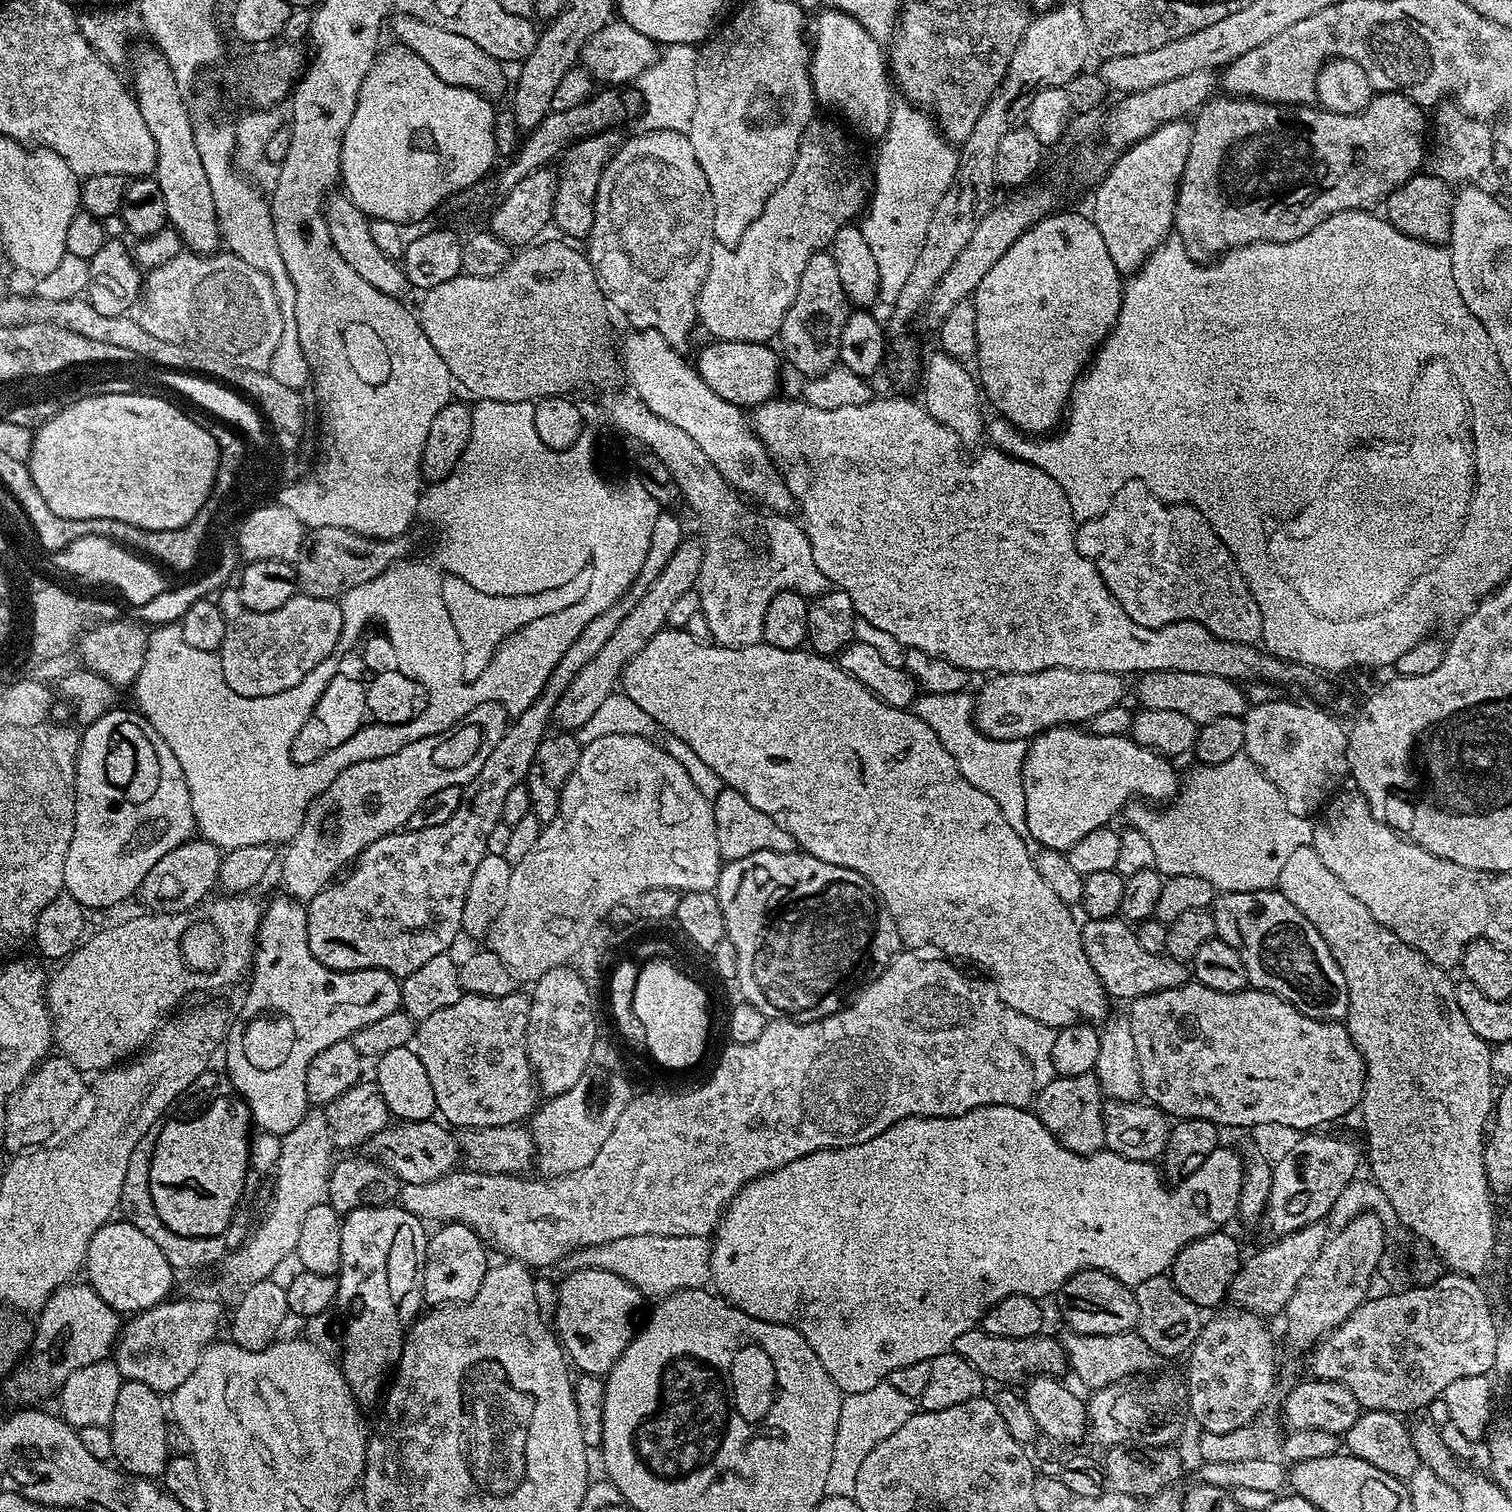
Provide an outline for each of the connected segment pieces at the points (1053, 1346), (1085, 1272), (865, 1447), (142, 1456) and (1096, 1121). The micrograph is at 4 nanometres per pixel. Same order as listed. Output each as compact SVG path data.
M977 1326L966 1330L966 1334L958 1334L952 1343L951 1351L966 1358L989 1381L992 1380L1021 1380L1027 1381L1034 1376L1063 1377L1069 1371L1068 1356L1064 1352L1063 1343L1059 1339L1041 1334L1030 1338L998 1338L994 1334L985 1332L983 1327Z
M1084 1268L1075 1272L1058 1293L1060 1312L1073 1332L1082 1334L1118 1334L1131 1332L1138 1322L1136 1293L1127 1284L1101 1268Z
M887 1382L874 1386L870 1390L847 1393L840 1402L838 1418L838 1434L834 1438L834 1458L830 1462L830 1470L826 1477L825 1496L851 1496L854 1494L854 1482L858 1482L858 1470L862 1462L866 1462L866 1454L878 1446L902 1422L914 1415L913 1397L894 1390Z
M124 1380L118 1390L118 1402L110 1425L114 1438L114 1460L125 1473L136 1478L159 1477L170 1455L166 1444L169 1423L166 1404L160 1400L163 1400L161 1393L137 1380Z
M1092 1072L1081 1076L1056 1076L1034 1097L1034 1111L1066 1150L1079 1156L1092 1156L1104 1148L1104 1106L1106 1097L1098 1078Z

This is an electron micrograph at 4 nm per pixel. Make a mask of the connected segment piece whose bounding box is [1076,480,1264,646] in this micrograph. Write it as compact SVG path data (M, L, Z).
M1128 480L1114 494L1114 498L1105 512L1096 516L1093 520L1083 521L1077 527L1076 549L1095 566L1102 582L1110 590L1110 594L1120 603L1122 610L1126 610L1126 614L1130 614L1130 618L1134 618L1134 622L1138 622L1138 626L1161 628L1167 624L1189 620L1206 626L1206 630L1210 630L1210 634L1214 634L1219 640L1229 640L1235 644L1251 644L1253 646L1261 643L1264 634L1262 630L1262 610L1258 610L1258 602L1254 598L1246 578L1238 570L1228 545L1220 541L1218 534L1212 529L1212 521L1206 519L1204 513L1197 508L1192 508L1188 504L1166 504L1163 500L1159 500L1141 480Z

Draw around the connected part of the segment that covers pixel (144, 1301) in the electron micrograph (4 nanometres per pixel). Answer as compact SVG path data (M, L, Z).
M119 1222L103 1224L90 1238L86 1261L87 1283L115 1312L121 1314L139 1314L156 1304L169 1299L174 1269L158 1250L154 1242L146 1238L141 1230Z

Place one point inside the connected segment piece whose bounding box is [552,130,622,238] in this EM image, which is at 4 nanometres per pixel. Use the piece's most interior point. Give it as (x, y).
(578, 178)

